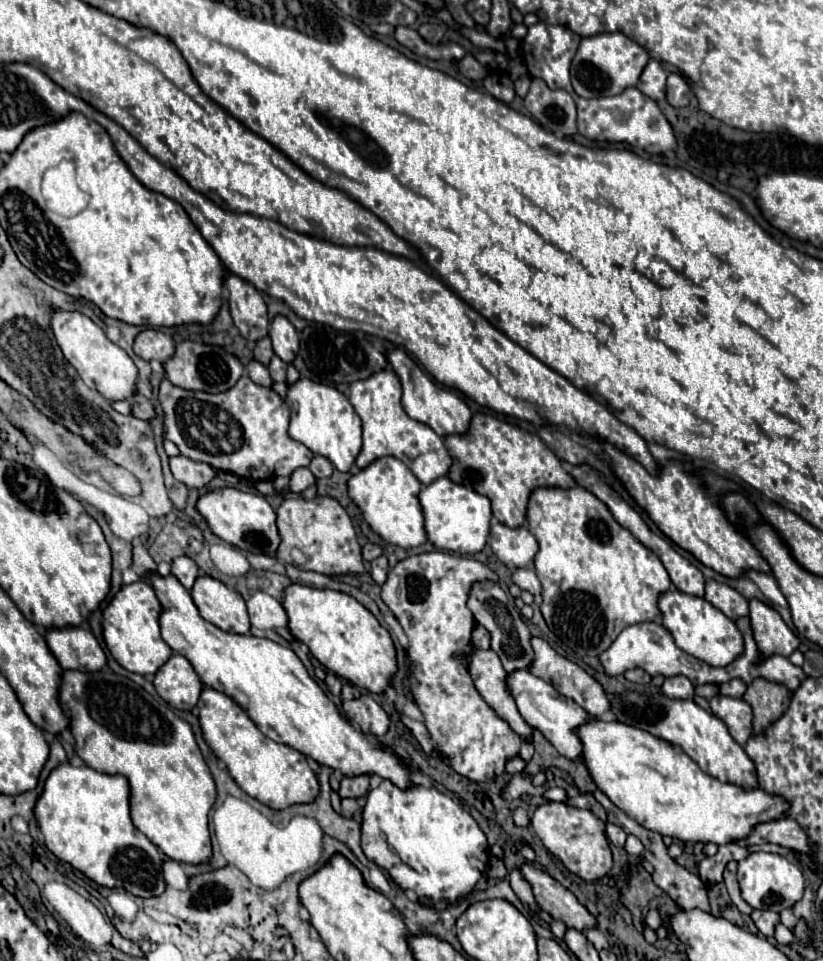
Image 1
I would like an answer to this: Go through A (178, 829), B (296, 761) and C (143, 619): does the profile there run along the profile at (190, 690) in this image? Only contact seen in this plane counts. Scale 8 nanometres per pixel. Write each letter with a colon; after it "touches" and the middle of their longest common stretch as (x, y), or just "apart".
A: touches (167, 703)
B: touches (198, 696)
C: touches (161, 664)

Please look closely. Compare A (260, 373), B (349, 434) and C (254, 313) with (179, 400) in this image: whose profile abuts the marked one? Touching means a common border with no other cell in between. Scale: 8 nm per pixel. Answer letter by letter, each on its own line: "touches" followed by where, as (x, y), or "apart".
A: touches (255, 382)
B: touches (288, 431)
C: apart

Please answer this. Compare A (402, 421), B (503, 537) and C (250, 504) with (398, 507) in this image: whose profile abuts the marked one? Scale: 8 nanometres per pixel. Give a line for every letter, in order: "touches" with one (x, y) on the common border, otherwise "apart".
A: touches (400, 460)
B: apart
C: apart

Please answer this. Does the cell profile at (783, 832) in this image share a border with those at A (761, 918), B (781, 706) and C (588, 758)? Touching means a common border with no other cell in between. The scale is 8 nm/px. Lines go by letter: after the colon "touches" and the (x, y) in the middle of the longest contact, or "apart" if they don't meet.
A: apart
B: apart
C: touches (759, 822)

